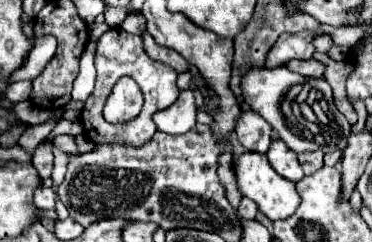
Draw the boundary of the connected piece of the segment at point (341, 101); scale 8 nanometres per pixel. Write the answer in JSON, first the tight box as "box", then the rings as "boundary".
{"box":[314,52,356,124],"boundary":[[[316,52],[314,58],[316,58],[316,60],[322,60],[322,62],[326,64],[324,78],[326,78],[326,82],[332,86],[336,108],[338,108],[352,124],[356,124],[356,112],[354,112],[352,104],[350,104],[348,98],[346,98],[346,78],[350,76],[352,64],[350,64],[350,62],[336,62],[336,60],[332,60],[332,58],[326,58],[326,54],[320,54],[320,52]]]}

